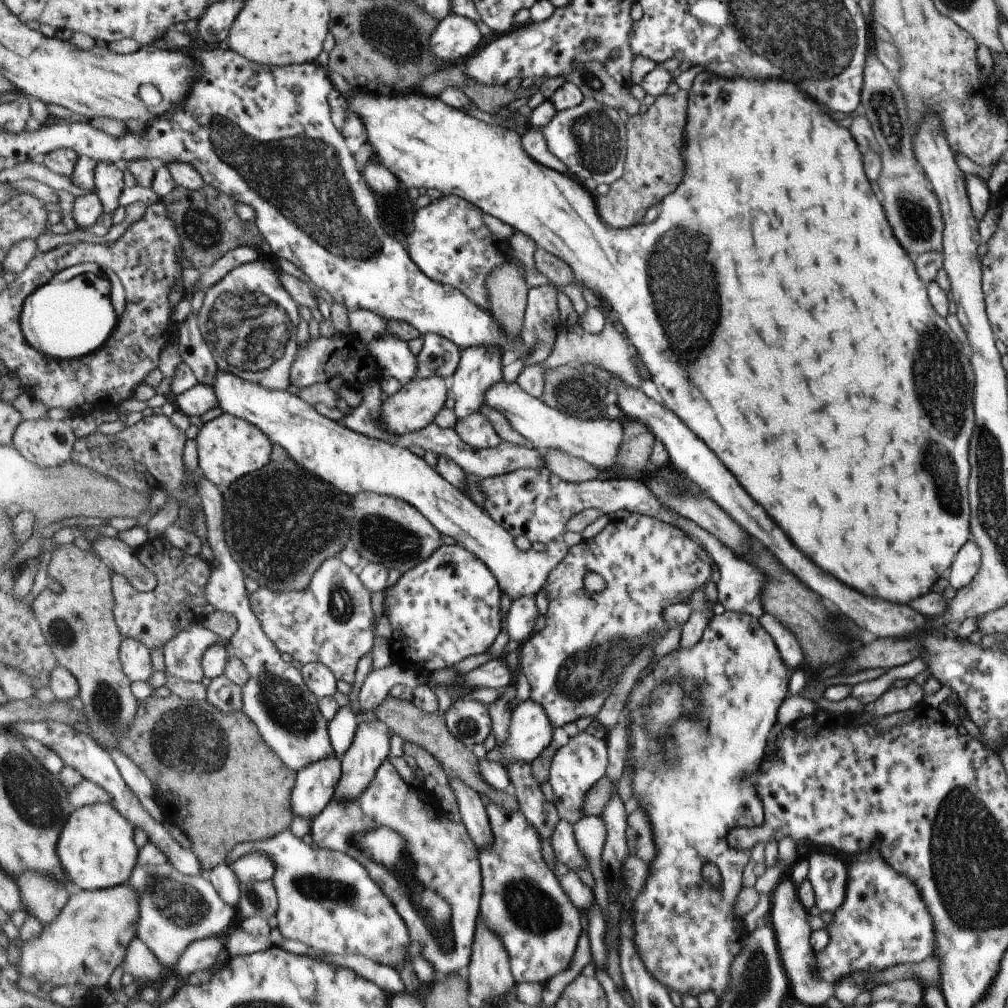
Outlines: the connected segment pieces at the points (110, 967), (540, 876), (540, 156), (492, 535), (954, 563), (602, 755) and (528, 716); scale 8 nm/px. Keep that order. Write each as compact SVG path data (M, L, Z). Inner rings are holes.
M129 881L117 887L81 891L71 896L61 914L34 940L22 942L22 958L18 966L21 976L37 979L41 984L53 984L55 987L67 985L104 986L109 988L109 978L117 966L122 966L131 942L137 938L138 922L142 917L140 896Z
M493 802L486 807L494 832L494 843L488 849L480 849L479 853L484 886L481 921L503 939L516 982L540 982L543 985L561 970L567 970L573 962L579 938L583 934L581 913L562 887L557 874L547 864L542 850L542 838L522 811L507 812Z
M529 125L523 135L523 146L536 161L560 173L575 178L567 164L551 152L543 129L537 129Z
M220 370L218 379L213 388L220 400L221 410L224 413L242 418L258 426L273 444L280 444L287 449L291 458L307 472L312 473L324 481L330 482L340 492L355 496L362 492L379 493L407 501L418 508L438 529L441 534L451 536L460 546L475 553L481 560L486 561L494 575L498 578L499 586L511 600L521 597L535 596L542 590L548 581L549 575L566 559L570 547L565 542L555 541L547 544L546 552L537 550L523 550L515 544L515 537L499 521L496 521L486 509L478 505L471 497L459 490L449 480L438 474L438 470L429 466L421 456L413 454L411 450L399 443L391 444L390 441L365 436L355 432L352 428L340 421L333 421L319 414L311 404L307 404L296 394L288 391L273 390L263 385L243 380L233 373Z
M969 536L967 542L955 554L945 574L951 588L955 591L965 586L975 576L980 565L980 548Z
M579 732L563 745L555 755L550 768L550 781L554 788L554 805L560 818L575 826L584 816L584 804L590 790L607 775L609 764L608 741Z
M529 698L514 710L508 740L495 742L493 749L486 752L485 759L500 762L507 770L515 763L532 763L553 742L555 729L546 708L540 702Z

